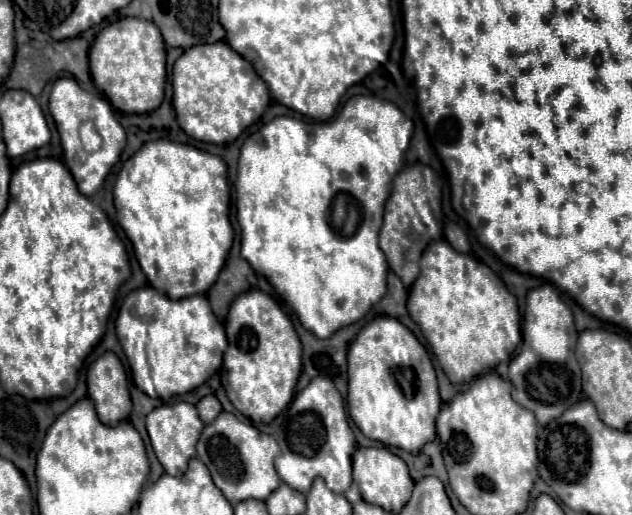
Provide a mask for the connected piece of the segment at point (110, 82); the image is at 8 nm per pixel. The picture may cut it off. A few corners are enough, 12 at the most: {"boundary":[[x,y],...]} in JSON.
{"boundary":[[153,21],[107,25],[91,77],[121,113],[151,113],[165,91]]}

